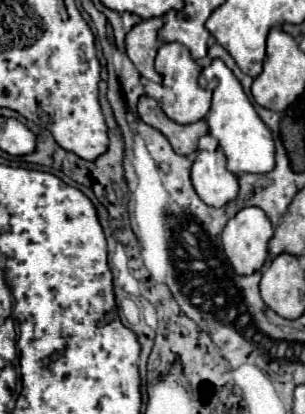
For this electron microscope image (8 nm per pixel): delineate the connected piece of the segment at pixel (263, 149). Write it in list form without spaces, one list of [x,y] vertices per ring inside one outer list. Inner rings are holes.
[[[214,59],[208,67],[202,69],[202,79],[216,81],[214,95],[212,95],[212,107],[206,117],[210,135],[214,135],[220,143],[220,149],[224,151],[228,159],[228,169],[236,175],[242,173],[268,173],[274,169],[274,139],[268,129],[268,125],[260,119],[254,105],[246,97],[240,81],[236,75],[224,65],[224,61]]]

